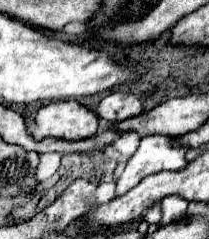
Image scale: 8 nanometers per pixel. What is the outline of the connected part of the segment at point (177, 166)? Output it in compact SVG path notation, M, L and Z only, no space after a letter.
M148 135L140 139L136 153L128 159L122 175L116 179L116 195L124 195L144 177L160 171L180 171L186 167L186 147L168 147L172 139L164 135Z

